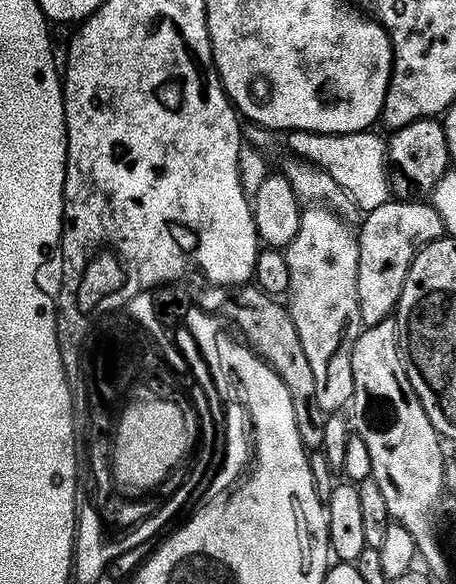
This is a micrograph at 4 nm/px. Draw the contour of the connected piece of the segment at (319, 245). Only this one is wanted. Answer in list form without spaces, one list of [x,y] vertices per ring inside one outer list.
[[[312,206],[301,215],[298,238],[294,238],[294,242],[286,250],[286,257],[290,270],[286,304],[294,318],[294,326],[298,326],[302,350],[306,350],[306,359],[314,369],[314,382],[318,385],[318,406],[322,406],[326,414],[343,413],[354,398],[354,346],[362,331],[358,302],[360,237],[353,225],[340,219],[331,208]]]

